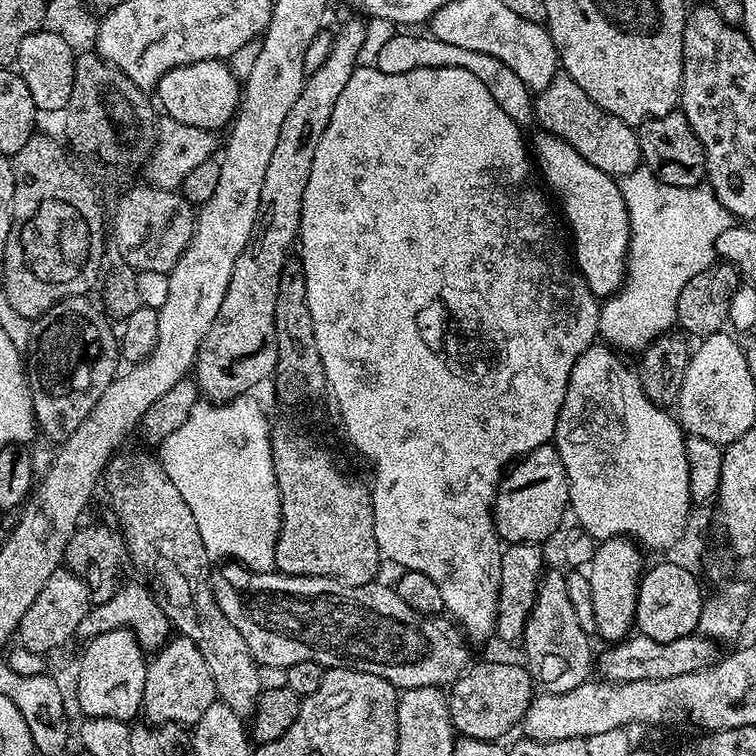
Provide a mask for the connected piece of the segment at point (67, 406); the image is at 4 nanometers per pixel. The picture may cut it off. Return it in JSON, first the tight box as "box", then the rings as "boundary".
{"box":[26,304,121,442],"boundary":[[[55,304],[46,314],[35,317],[30,328],[32,337],[28,340],[28,352],[26,348],[32,412],[39,431],[55,442],[70,438],[70,434],[82,426],[86,414],[90,414],[106,386],[116,379],[116,360],[121,359],[118,340],[107,315],[87,320],[78,309],[68,307],[72,306]]]}

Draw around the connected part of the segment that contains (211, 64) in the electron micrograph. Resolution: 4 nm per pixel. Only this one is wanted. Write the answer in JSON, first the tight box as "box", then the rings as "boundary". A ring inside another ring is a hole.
{"box":[154,60,242,130],"boundary":[[[203,60],[202,62],[194,62],[193,64],[183,64],[182,66],[178,66],[174,70],[170,70],[163,76],[160,81],[156,83],[154,89],[155,99],[158,101],[160,99],[160,104],[164,109],[162,109],[163,115],[169,116],[170,118],[174,118],[178,122],[186,122],[186,126],[198,126],[199,128],[206,128],[209,130],[220,130],[220,127],[231,125],[235,114],[236,109],[240,107],[240,98],[242,95],[242,84],[241,81],[237,80],[236,76],[231,72],[229,65],[222,60]]]}

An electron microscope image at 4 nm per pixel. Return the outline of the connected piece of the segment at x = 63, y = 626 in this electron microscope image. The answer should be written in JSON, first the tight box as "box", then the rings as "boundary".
{"box":[18,566,90,654],"boundary":[[[61,566],[50,574],[49,580],[42,586],[38,598],[30,605],[30,610],[22,614],[22,622],[18,629],[18,641],[20,648],[25,652],[45,654],[60,648],[73,635],[79,633],[82,618],[88,613],[90,597],[88,588],[68,571],[67,567]]]}

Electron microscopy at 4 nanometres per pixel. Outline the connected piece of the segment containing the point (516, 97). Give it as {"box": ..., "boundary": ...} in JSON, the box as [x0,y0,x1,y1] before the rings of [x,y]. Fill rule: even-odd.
{"box":[375,31,533,126],"boundary":[[[396,31],[394,38],[390,38],[390,42],[383,44],[381,52],[378,53],[375,68],[382,70],[382,74],[406,74],[410,70],[419,68],[445,68],[446,66],[470,70],[470,74],[474,74],[474,78],[478,78],[478,82],[482,82],[482,86],[490,90],[494,102],[498,102],[498,106],[502,106],[502,110],[506,110],[506,114],[510,114],[510,118],[514,118],[516,124],[524,126],[527,125],[527,120],[533,119],[533,93],[526,86],[526,82],[522,82],[522,78],[518,78],[518,74],[514,74],[514,70],[506,66],[506,62],[490,54],[481,54],[478,50],[465,50],[462,46],[450,46],[450,42],[442,42],[434,35],[419,36],[416,32],[419,31]]]}

